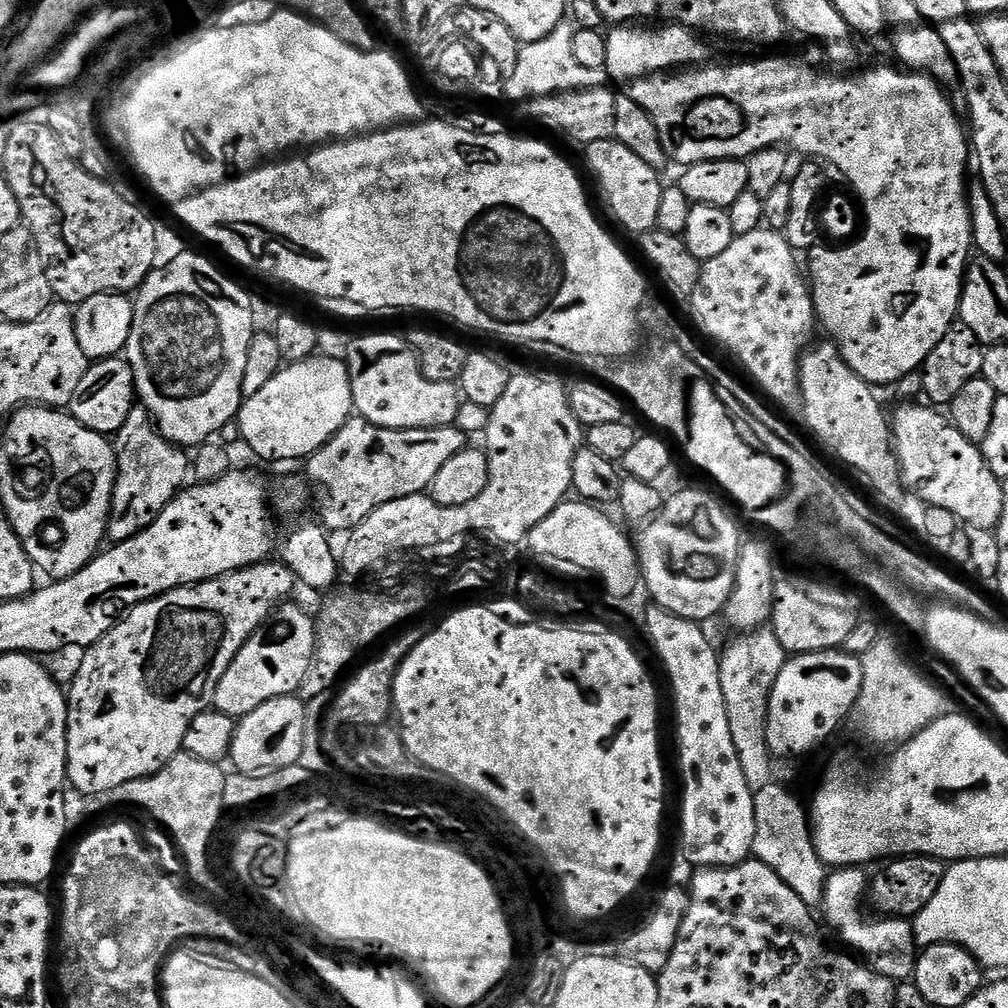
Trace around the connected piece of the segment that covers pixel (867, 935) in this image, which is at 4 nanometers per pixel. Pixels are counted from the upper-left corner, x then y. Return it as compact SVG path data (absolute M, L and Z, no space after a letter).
M863 867L835 869L827 877L822 912L829 926L849 944L847 947L853 953L863 957L868 967L894 982L907 981L916 970L916 935L912 933L911 923L907 919L877 918L864 913L870 883L869 873L864 872L867 871Z

